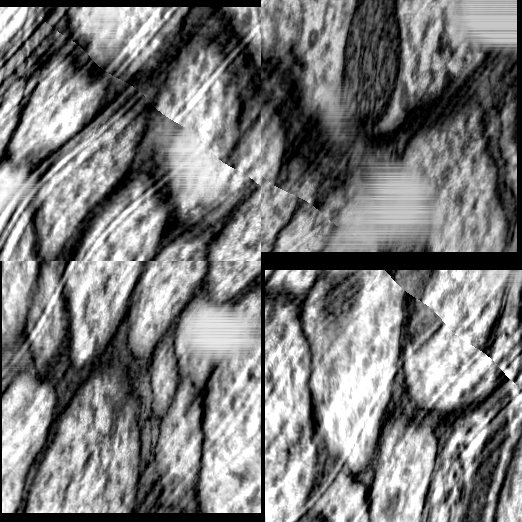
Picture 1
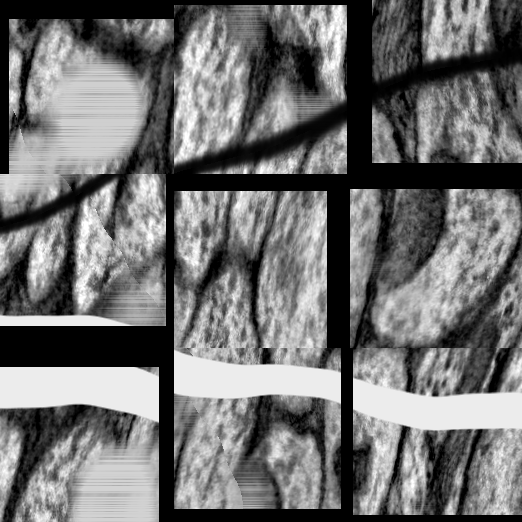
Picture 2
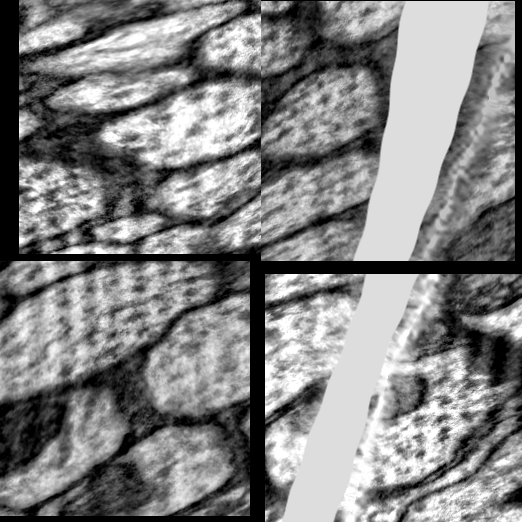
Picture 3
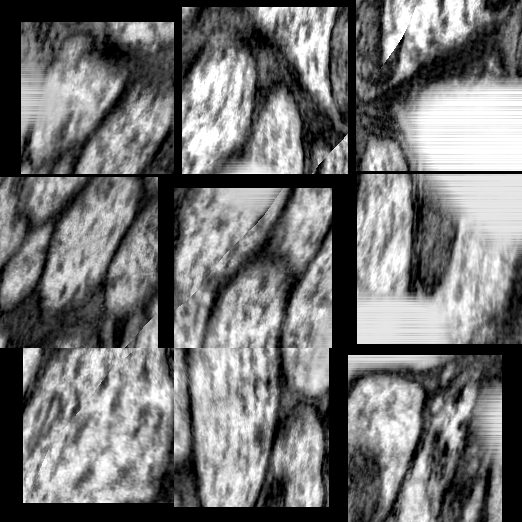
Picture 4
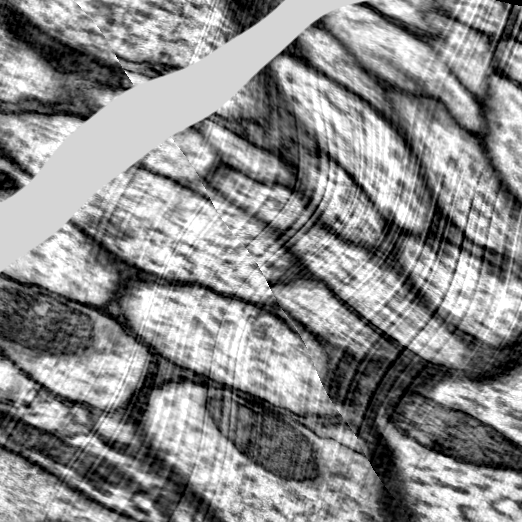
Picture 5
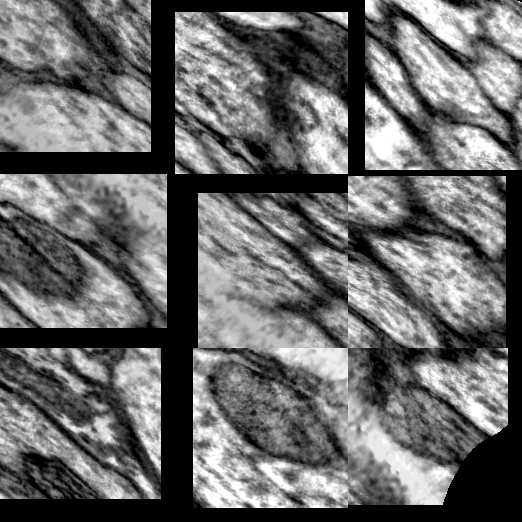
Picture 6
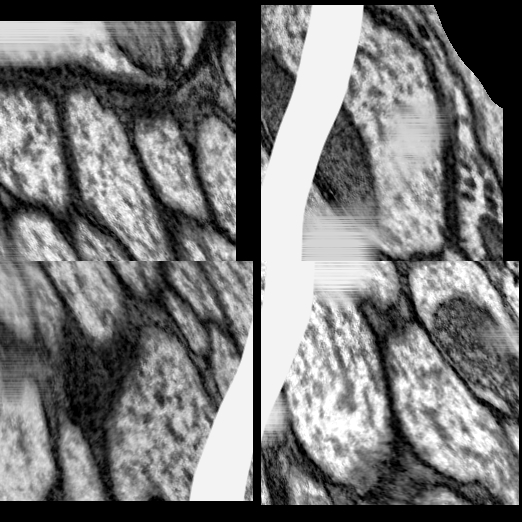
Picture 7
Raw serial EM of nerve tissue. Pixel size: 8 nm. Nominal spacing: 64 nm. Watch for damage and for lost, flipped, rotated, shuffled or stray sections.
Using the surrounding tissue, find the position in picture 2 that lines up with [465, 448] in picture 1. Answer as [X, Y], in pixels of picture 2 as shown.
[449, 376]

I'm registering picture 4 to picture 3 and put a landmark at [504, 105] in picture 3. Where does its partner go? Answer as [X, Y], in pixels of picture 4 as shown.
[272, 26]

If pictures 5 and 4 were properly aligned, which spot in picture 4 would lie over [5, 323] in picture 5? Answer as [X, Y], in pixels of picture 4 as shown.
[356, 516]

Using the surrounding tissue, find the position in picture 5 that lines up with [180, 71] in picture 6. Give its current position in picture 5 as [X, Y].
[168, 21]

